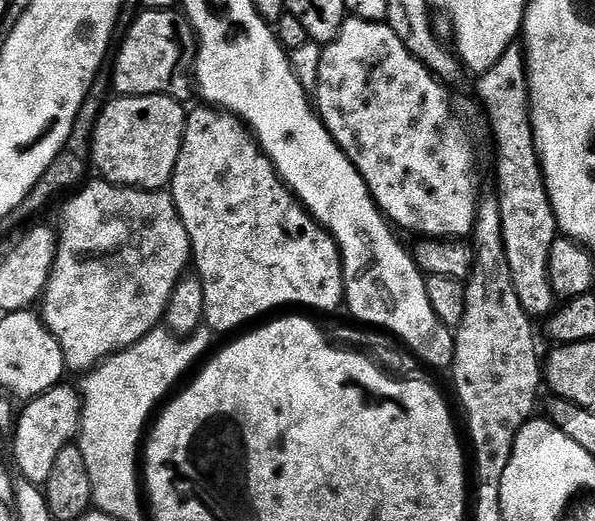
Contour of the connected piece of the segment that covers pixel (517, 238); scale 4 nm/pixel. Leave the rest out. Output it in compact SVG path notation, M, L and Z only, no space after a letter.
M516 45L509 47L494 69L479 76L478 83L480 99L492 118L492 127L500 142L500 156L496 159L496 173L500 177L498 202L514 293L518 293L518 301L522 301L522 309L528 316L548 317L558 307L558 296L548 276L550 251L558 237L558 228L546 189L544 170L540 167L536 138L532 136L532 102L528 99L528 61L525 52Z

